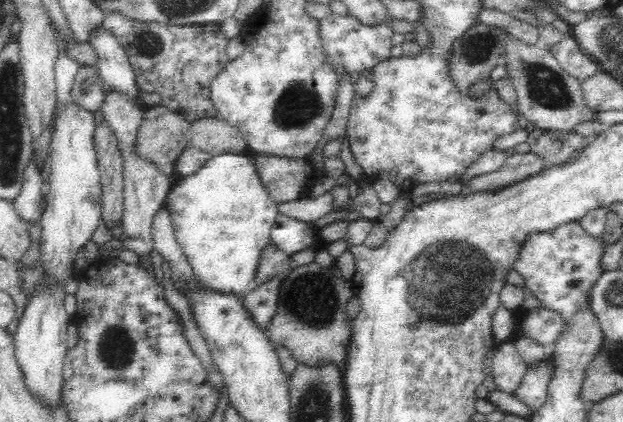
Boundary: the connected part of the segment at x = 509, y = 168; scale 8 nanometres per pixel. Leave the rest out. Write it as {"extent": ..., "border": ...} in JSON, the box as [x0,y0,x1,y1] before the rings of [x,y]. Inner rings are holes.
{"extent":[465,151,544,191],"border":[[[530,151],[527,153],[515,152],[505,158],[505,163],[493,173],[477,175],[469,181],[465,181],[465,188],[473,191],[494,190],[508,186],[509,184],[529,179],[544,168],[543,158],[539,154]]]}

